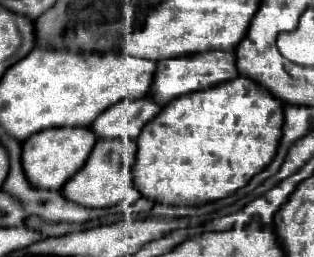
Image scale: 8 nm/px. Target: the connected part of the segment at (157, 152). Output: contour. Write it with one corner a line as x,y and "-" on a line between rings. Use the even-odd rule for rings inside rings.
235,77
217,87
181,95
165,105
137,139
139,149
133,163
137,189
143,197
165,205
203,205
223,199
245,187
253,175
273,161
283,135
283,123
283,101
247,77

